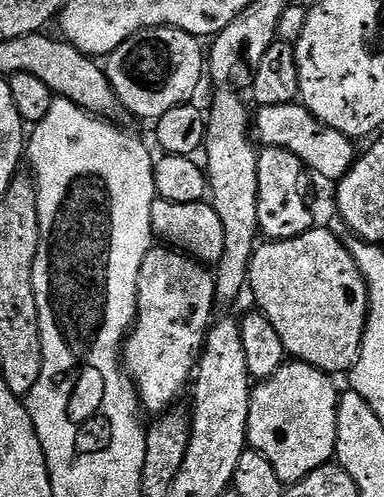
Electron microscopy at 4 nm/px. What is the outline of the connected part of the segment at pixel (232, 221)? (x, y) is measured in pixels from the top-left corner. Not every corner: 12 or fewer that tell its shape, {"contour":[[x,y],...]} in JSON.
{"contour":[[221,90],[203,167],[223,222],[217,304],[246,291],[259,240],[251,112]]}

